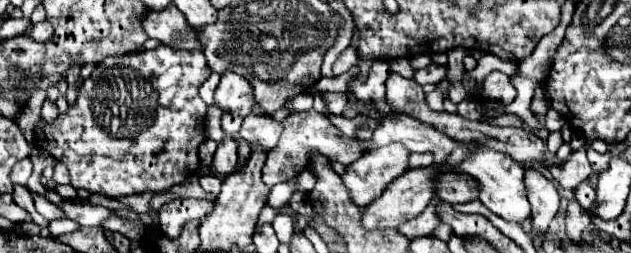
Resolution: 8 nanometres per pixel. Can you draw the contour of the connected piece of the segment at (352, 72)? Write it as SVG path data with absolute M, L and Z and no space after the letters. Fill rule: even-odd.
M353 66L351 69L338 77L321 77L314 85L308 88L308 93L314 95L319 91L345 92L349 80L359 73L359 67Z

